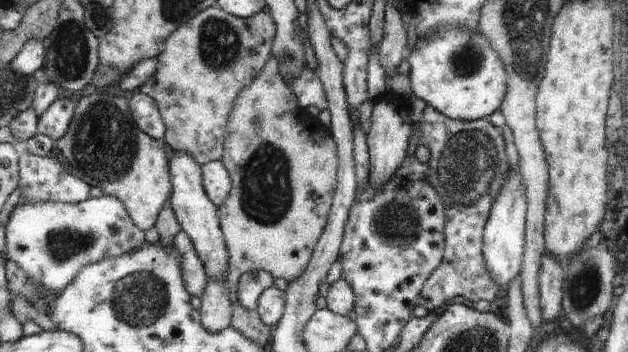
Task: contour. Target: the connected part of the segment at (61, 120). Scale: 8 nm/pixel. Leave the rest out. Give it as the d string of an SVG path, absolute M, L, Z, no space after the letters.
M56 99L37 120L37 132L57 141L69 129L76 103L70 99Z

